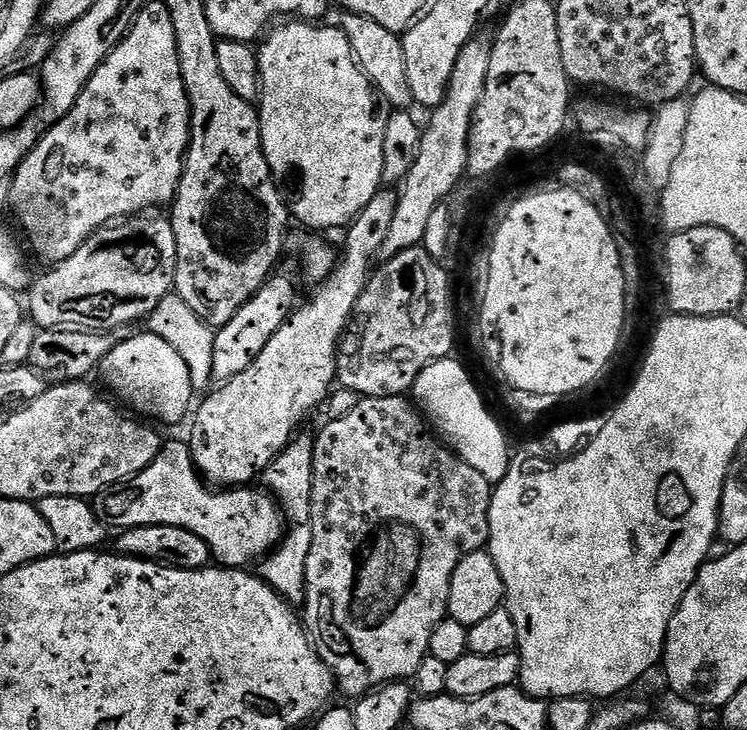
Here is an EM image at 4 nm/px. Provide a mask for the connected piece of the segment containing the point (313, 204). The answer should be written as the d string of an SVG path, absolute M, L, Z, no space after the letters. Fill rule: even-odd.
M316 22L281 24L284 24L281 28L273 27L263 37L258 48L262 85L258 111L266 162L276 183L286 190L286 203L291 215L295 219L297 216L308 227L305 229L344 230L363 210L366 202L382 190L382 138L386 138L388 116L380 109L381 101L372 81L357 64L343 27L319 28L321 25Z

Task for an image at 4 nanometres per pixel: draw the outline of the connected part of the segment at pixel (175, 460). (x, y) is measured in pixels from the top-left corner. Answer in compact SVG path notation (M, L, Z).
M172 440L161 447L154 462L150 462L150 466L146 466L146 470L139 472L135 478L115 484L105 492L99 492L94 497L94 507L100 521L109 529L178 526L182 530L190 530L190 534L198 534L198 538L202 538L202 542L210 546L212 560L217 565L244 570L252 566L248 564L255 565L266 556L279 543L282 534L282 514L276 502L267 491L255 492L254 489L252 486L241 486L231 490L213 491L196 471L191 447L185 441L183 444L180 440Z

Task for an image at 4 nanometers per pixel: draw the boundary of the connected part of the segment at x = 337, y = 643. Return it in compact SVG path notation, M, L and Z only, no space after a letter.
M387 396L362 398L346 418L328 420L320 433L315 433L312 445L312 485L310 486L310 518L312 519L312 541L310 558L306 558L306 607L302 620L306 631L316 649L320 661L328 667L335 687L340 688L351 698L359 698L384 684L407 681L422 666L427 658L430 646L430 634L434 626L448 616L448 599L450 598L450 578L458 570L458 562L466 554L481 551L488 543L490 534L490 502L494 491L493 481L482 478L474 466L460 459L451 448L445 446L430 431L423 415L415 403L404 396Z

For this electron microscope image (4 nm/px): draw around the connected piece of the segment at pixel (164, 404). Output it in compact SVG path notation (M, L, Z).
M141 330L137 336L130 336L121 344L120 341L113 343L110 354L106 354L106 358L101 362L98 372L99 375L104 375L105 382L133 408L133 410L131 409L133 413L141 412L141 414L136 414L141 417L149 416L149 418L144 417L149 421L161 420L164 424L176 424L188 411L188 415L193 411L194 400L192 404L192 395L194 395L194 389L192 387L192 375L186 366L186 362L182 362L182 354L178 354L178 350L174 350L174 346L170 346L170 342L158 338L153 332Z

